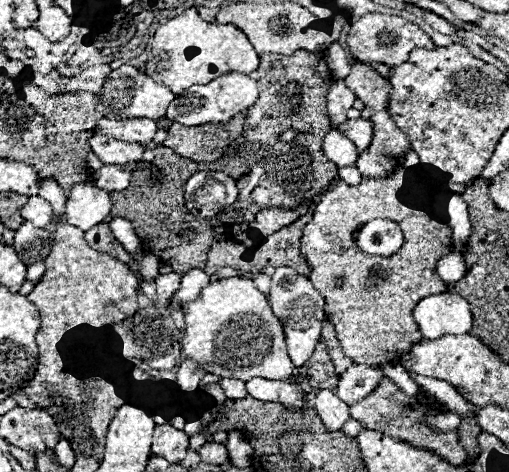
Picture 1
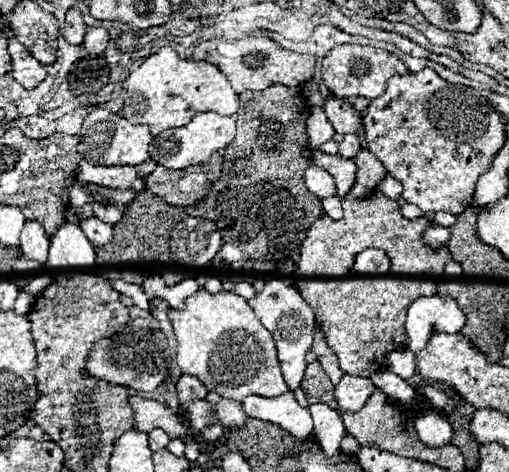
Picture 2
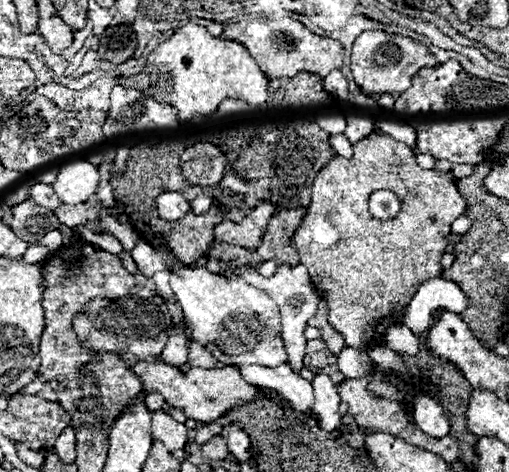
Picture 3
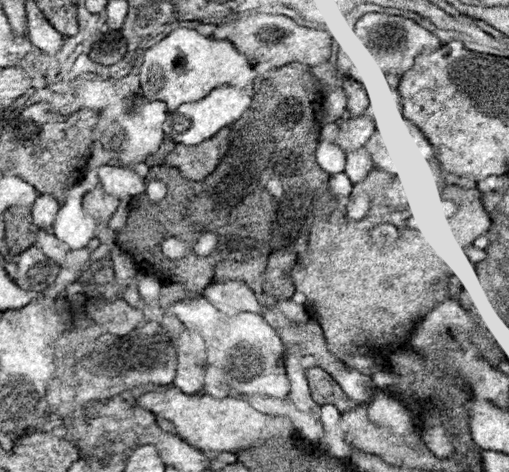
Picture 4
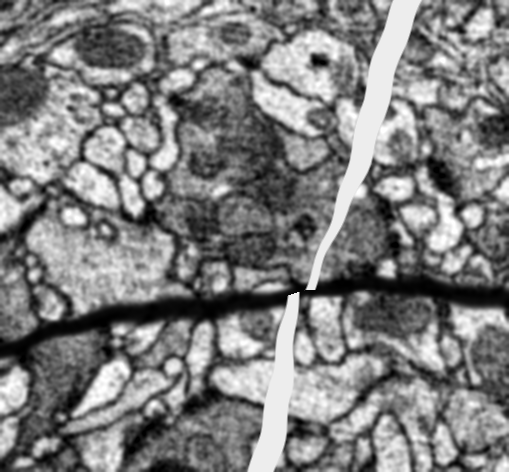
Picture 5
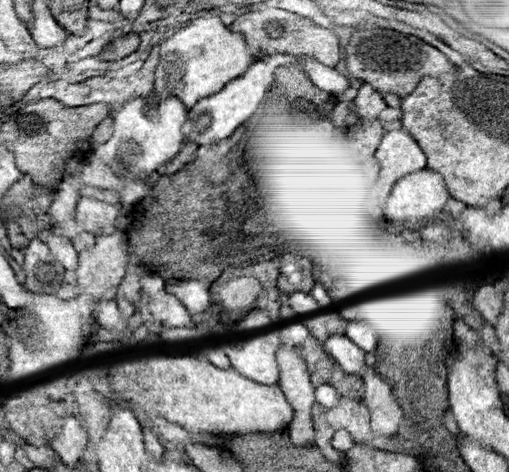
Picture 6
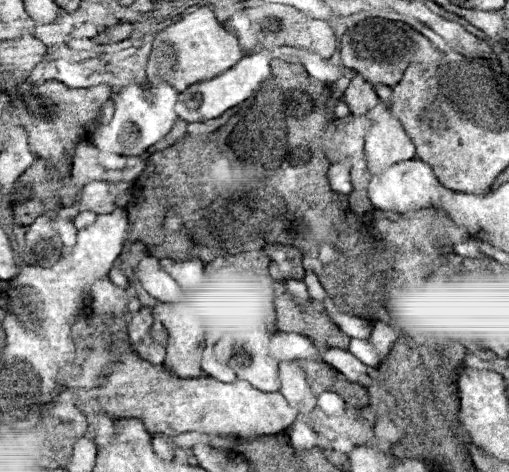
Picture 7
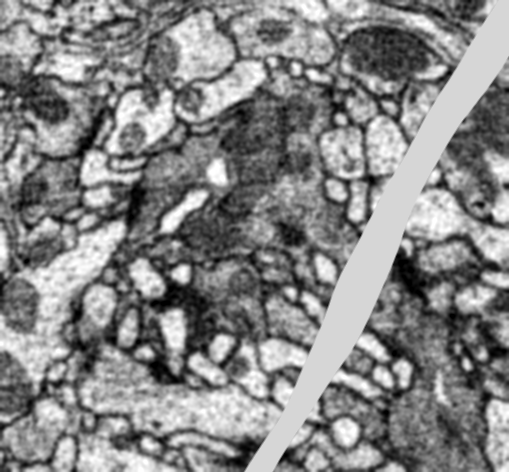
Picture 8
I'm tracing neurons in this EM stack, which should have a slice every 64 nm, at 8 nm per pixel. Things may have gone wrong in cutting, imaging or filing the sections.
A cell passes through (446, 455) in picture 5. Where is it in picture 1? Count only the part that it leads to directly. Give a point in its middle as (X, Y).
(65, 454)

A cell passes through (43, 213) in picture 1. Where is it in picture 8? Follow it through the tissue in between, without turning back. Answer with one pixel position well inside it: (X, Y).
(69, 233)

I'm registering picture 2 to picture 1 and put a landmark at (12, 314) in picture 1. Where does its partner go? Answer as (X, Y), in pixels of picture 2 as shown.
(4, 338)

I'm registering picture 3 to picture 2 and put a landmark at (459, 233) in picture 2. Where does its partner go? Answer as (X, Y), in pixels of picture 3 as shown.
(470, 183)

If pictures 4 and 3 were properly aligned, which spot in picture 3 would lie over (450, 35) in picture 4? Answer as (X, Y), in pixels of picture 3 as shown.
(447, 56)

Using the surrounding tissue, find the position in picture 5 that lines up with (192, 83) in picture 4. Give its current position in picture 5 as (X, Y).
(308, 81)

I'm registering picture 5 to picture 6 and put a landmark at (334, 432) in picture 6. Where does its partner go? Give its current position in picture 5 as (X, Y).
(163, 400)

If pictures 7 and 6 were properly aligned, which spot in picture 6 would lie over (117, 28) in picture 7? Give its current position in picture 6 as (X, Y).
(124, 42)

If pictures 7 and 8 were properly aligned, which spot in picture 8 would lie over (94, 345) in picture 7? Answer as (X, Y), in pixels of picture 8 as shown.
(80, 340)

